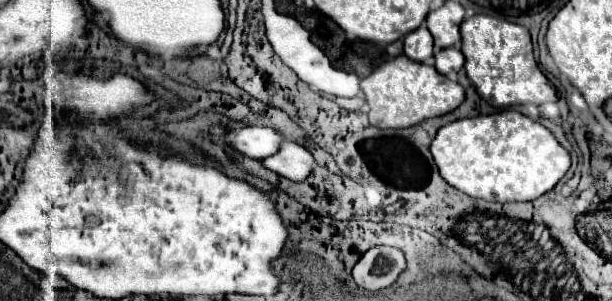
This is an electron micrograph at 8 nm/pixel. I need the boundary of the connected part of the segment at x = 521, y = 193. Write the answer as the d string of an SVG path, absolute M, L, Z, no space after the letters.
M511 109L459 119L441 127L431 143L431 153L449 185L471 197L499 203L541 197L555 187L571 165L569 153L549 129Z

